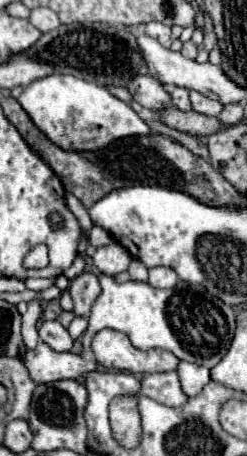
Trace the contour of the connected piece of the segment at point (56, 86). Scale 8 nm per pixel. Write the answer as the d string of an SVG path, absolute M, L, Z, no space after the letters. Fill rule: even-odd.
M49 75L27 85L17 99L35 127L63 151L99 151L109 147L115 139L133 135L151 135L149 125L105 87L77 79L73 75Z

